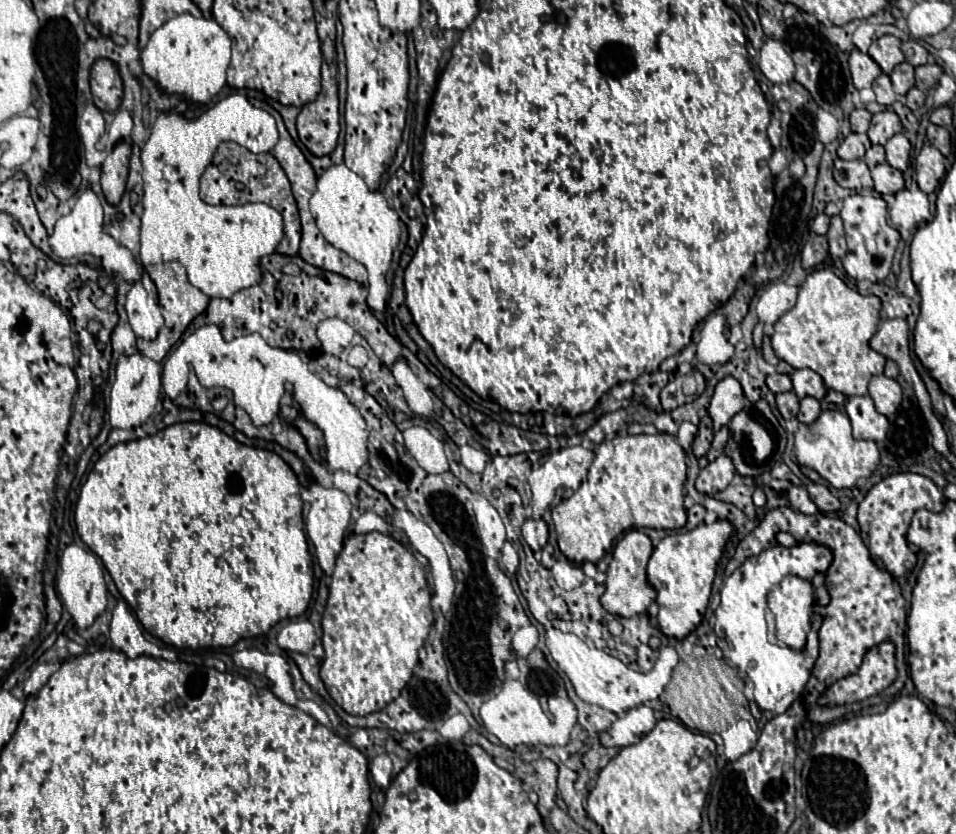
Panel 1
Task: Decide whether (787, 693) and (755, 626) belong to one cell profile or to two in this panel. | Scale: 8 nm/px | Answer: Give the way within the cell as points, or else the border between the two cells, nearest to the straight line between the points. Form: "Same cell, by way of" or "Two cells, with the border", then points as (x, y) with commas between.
Same cell, by way of (774, 668)

